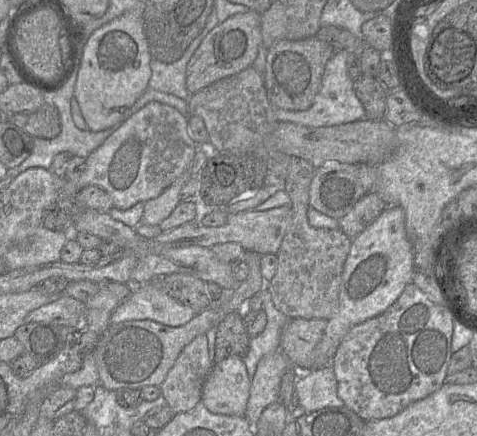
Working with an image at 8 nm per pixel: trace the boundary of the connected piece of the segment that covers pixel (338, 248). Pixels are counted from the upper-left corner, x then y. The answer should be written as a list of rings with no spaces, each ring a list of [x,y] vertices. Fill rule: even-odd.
[[[292,158],[283,189],[291,200],[292,219],[276,254],[276,273],[264,289],[271,294],[275,307],[289,318],[327,320],[339,307],[341,276],[352,239],[340,230],[314,228],[309,224],[309,189],[314,173],[310,162]]]

